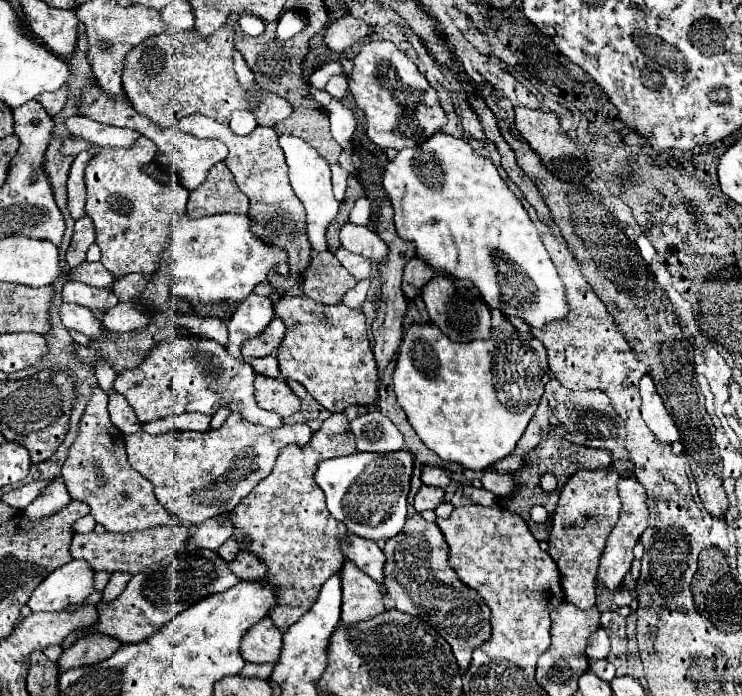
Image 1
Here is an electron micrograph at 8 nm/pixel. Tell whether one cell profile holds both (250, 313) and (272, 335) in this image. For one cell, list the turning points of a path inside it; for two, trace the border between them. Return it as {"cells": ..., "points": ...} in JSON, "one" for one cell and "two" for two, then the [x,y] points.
{"cells":"two","points":[[245,359],[244,355],[241,354],[242,345],[248,339],[262,333],[272,322],[273,314],[275,314]]}

